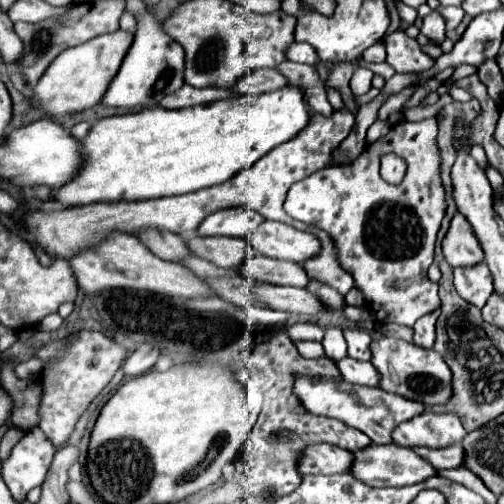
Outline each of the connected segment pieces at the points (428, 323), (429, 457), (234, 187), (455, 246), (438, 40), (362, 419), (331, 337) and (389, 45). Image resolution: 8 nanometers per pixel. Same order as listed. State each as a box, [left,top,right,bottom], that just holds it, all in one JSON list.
[[414,310,440,348],[412,446,462,468],[26,110,354,296],[442,214,484,268],[422,12,446,44],[292,374,424,444],[322,326,346,360],[384,30,434,72]]

